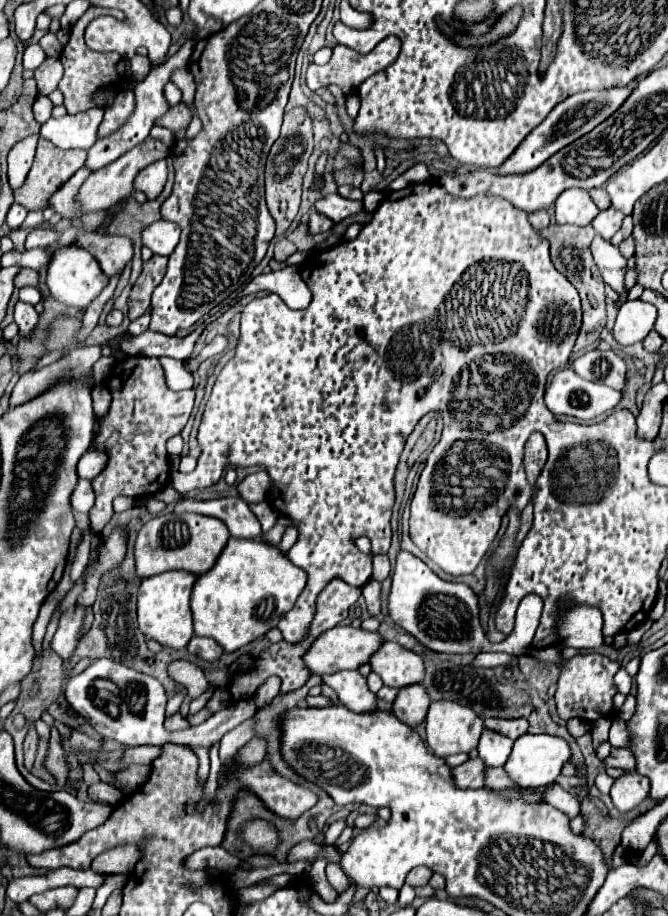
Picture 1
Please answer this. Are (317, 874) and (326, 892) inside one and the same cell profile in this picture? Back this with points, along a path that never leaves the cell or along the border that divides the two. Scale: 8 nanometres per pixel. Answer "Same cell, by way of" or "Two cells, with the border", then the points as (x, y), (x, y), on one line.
Same cell, by way of (322, 883)

